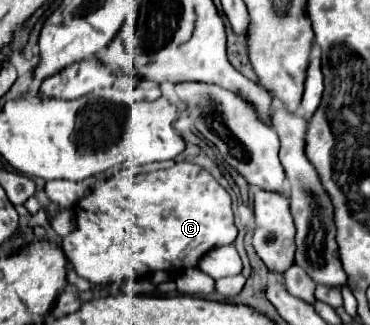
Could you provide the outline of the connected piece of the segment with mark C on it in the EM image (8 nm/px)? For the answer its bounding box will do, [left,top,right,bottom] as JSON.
[62,163,238,285]

